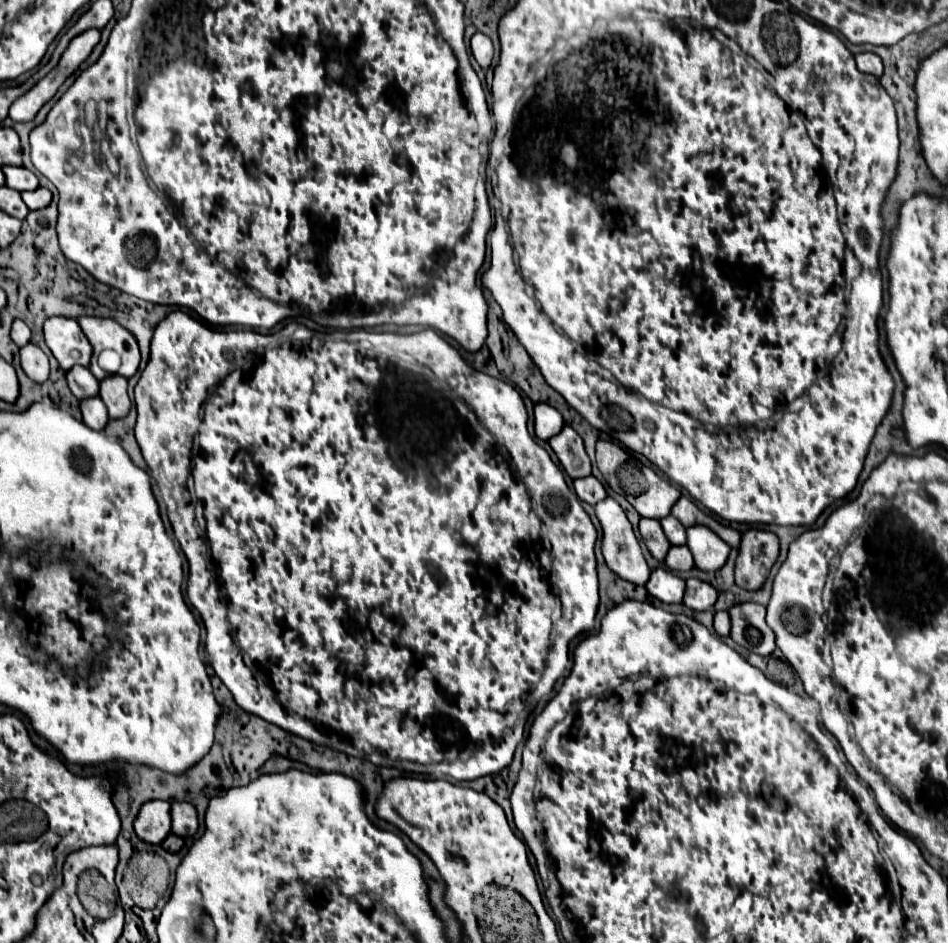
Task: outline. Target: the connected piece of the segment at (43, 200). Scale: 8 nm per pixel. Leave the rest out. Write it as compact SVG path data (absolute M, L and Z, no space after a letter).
M38 187L34 191L24 191L22 199L24 199L24 203L28 205L30 211L36 211L36 209L44 209L50 203L52 195L50 195L50 191L46 187Z

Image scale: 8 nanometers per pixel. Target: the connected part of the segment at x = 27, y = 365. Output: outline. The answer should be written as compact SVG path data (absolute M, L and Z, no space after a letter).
M28 343L20 349L20 365L24 369L24 373L36 381L36 383L44 383L48 379L48 373L50 373L50 365L48 365L48 357L46 353L34 345L34 343Z

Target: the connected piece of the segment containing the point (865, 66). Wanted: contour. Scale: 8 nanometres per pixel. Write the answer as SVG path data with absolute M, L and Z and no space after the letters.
M858 53L856 55L856 65L864 73L872 73L876 77L882 75L882 59L874 53Z

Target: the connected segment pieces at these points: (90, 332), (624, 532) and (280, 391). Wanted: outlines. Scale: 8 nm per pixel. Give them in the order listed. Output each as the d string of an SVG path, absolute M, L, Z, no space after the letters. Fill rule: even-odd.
M78 317L78 323L84 331L84 335L88 337L90 345L92 345L92 363L90 363L90 371L92 375L102 381L104 379L104 371L98 365L98 355L104 349L114 349L116 353L120 353L122 357L122 367L120 367L120 375L122 377L132 377L140 365L140 349L136 343L136 337L122 327L118 321L114 319L104 319L104 317Z
M606 497L604 501L596 503L596 517L602 525L602 553L604 553L604 559L606 559L606 565L622 579L634 583L634 585L644 585L650 577L650 569L644 561L644 555L642 555L642 549L640 549L640 543L632 531L632 525L624 513L624 509L618 505L618 501L614 501L612 497Z
M172 311L172 313L170 313L170 315L168 315L168 317L166 317L166 319L164 319L164 321L160 321L160 325L158 325L158 327L156 327L156 329L154 329L154 339L152 339L152 351L150 351L150 361L148 361L148 365L146 365L146 369L144 369L144 371L142 371L142 377L140 377L140 381L138 381L138 385L136 385L136 389L134 389L134 397L136 397L136 411L138 411L138 419L136 419L136 429L134 429L134 431L136 431L136 439L138 439L138 445L140 445L140 449L142 449L142 455L144 455L144 459L146 459L146 465L148 465L148 469L150 469L150 475L152 475L152 477L154 477L154 479L156 479L156 481L158 481L158 485L160 485L160 491L162 491L162 499L164 499L164 503L166 503L166 507L168 507L168 519L170 519L170 523L172 523L172 527L174 527L174 537L176 537L176 539L178 539L178 543L180 543L180 547L182 547L182 551L184 551L184 555L186 555L186 559L188 559L188 565L190 565L190 577L188 577L188 587L186 587L186 593L188 593L188 599L190 599L190 601L192 601L192 605L194 605L194 607L196 607L196 609L198 609L198 611L200 611L200 617L202 617L202 621L204 621L204 627L206 627L206 653L208 653L208 655L210 655L210 665L212 665L212 667L214 667L214 671L216 671L216 675L218 675L218 677L220 677L220 679L222 679L222 683L224 683L224 685L226 685L226 687L228 687L228 689L230 689L230 693L232 693L232 695L234 695L234 701L236 701L236 703L238 703L238 705L240 705L240 707L242 707L242 709L246 709L246 711L248 711L248 713L254 713L254 715L258 715L258 717L262 717L262 719L268 719L268 721L270 721L270 723L274 723L274 725L278 725L278 727L282 727L282 729L286 729L286 731L288 731L288 733L294 733L294 735L298 735L298 737L302 737L302 739L308 739L308 741L312 741L312 743L318 743L318 745L326 745L326 747L332 747L332 749L336 749L336 751L340 751L340 753L348 753L348 755L352 755L352 757L364 757L364 759L368 759L368 761L372 761L372 763L374 763L374 765L384 765L384 767L400 767L400 765L402 765L402 763L410 763L410 765L412 765L412 763L414 763L414 771L418 771L418 773L424 773L424 771L426 771L426 767L428 767L428 771L432 771L432 773L442 773L442 775L448 775L448 777L452 777L452 779L454 779L454 781L474 781L474 779L478 779L478 777L480 777L480 775L488 775L488 773L498 773L498 771L502 771L502 769L504 769L504 767L508 767L508 765L510 765L510 763L512 763L512 757L514 757L514 753L515 753L515 751L516 751L516 747L518 747L518 743L520 743L520 741L523 741L523 740L524 740L524 737L523 737L523 734L524 734L524 727L525 727L525 724L526 724L526 723L522 723L522 721L520 721L520 717L522 717L522 715L520 715L520 713L522 713L522 711L524 711L524 709L526 709L526 697L528 697L528 693L530 693L530 689L538 689L538 681L556 681L556 679L558 679L558 677L560 677L560 675L562 675L562 673L563 673L563 672L564 672L564 671L565 671L565 670L566 670L566 669L567 669L567 667L568 667L568 665L569 665L569 663L570 663L570 659L569 659L569 644L570 644L570 639L574 639L574 637L576 637L576 635L578 635L578 633L582 633L582 631L590 631L590 629L593 629L593 627L594 627L594 617L596 617L596 609L598 609L598 573L596 573L596 557L594 557L594 545L596 545L596 537L598 537L598 533L596 533L596 529L594 529L594 525L592 525L592 519L590 519L590 517L588 517L588 513L586 513L586 511L584 511L584 509L582 509L582 505L580 505L580 499L578 499L578 495L576 495L576 493L574 493L574 491L572 491L572 489L568 489L568 485L566 485L566 481L564 481L564 475L562 475L562 471L560 471L560 469L558 469L558 465L556 465L556 463L554 463L554 461L552 461L552 459L550 459L550 455L548 455L548 453L546 453L546 449L542 449L542 447L540 447L540 445L538 445L538 443L536 443L536 441L534 441L534 439L532 439L532 437L530 437L530 433L528 433L528 429L526 429L526 421L528 421L528 415L526 415L526 407L524 407L524 401L523 401L523 398L522 398L522 396L521 396L521 394L520 394L520 392L519 392L519 391L518 391L518 390L517 390L517 389L516 389L516 387L514 387L514 385L512 385L512 384L511 384L511 383L509 383L509 382L506 382L506 381L503 381L503 380L500 380L500 379L496 379L496 377L490 377L490 375L486 375L486 373L482 373L482 371L476 371L476 369L474 369L474 367L470 367L470 365L468 365L468 363L466 363L466 361L464 361L464 359L462 359L462 357L460 357L460 353L458 353L458 351L456 351L456 349L454 349L454 347L452 347L452 345L448 345L448 343L446 343L446 340L445 340L445 339L443 339L443 338L442 338L442 337L441 337L441 335L440 335L440 334L439 334L439 333L437 333L437 332L436 332L436 331L435 331L435 330L433 330L433 329L424 329L424 330L423 330L423 331L420 331L420 332L417 332L417 333L375 333L375 332L371 332L371 331L367 331L367 330L365 330L365 329L359 329L359 330L354 330L354 331L351 331L351 338L352 338L352 339L353 339L353 341L354 341L354 343L355 343L355 344L356 344L356 346L357 346L357 350L358 350L358 351L356 351L356 347L354 347L354 343L348 343L348 341L338 341L338 339L336 339L336 337L334 337L334 335L328 335L328 333L314 333L314 331L308 331L308 329L306 329L306 327L304 327L304 325L300 325L300 327L298 327L298 323L290 323L290 325L286 325L286 327L284 327L284 329L282 329L282 331L278 331L278 333L274 333L274 335L262 335L262 334L260 334L260 333L256 333L256 331L252 331L252 330L250 330L250 329L238 329L238 327L234 327L234 329L228 329L228 331L218 331L218 329L212 329L212 327L208 327L208 325L204 325L204 323L200 323L200 321L198 321L198 319L194 319L194 317L190 317L190 315L188 315L188 313L184 313L184 311ZM389 352L393 352L393 354L394 354L394 357L388 357L388 359L386 359L386 357L384 357L384 359L380 359L380 361L378 361L378 359L379 359L379 358L380 358L380 353L381 353L381 354L384 354L384 353L387 353L387 354L388 354L388 353L389 353ZM364 357L365 357L365 358L371 358L371 359L374 359L374 369L378 369L378 377L380 377L380 383L378 383L378 389L376 389L376 385L366 385L366 381L364 381L364 373L362 373L362 371L366 371L366 369L364 369L364 367L366 367L366 363L364 363ZM460 397L462 397L462 399L464 399L464 401L466 401L466 403L468 403L468 407L470 407L470 409L472 409L472 411L474 411L474 413L476 413L476 417L478 417L478 419L480 419L480 421L482 421L482 423L484 423L484 425L486 425L486 429L487 429L487 430L488 430L488 431L489 431L489 432L490 432L490 433L491 433L491 434L492 434L492 435L493 435L493 436L494 436L494 437L495 437L495 440L496 440L496 444L498 444L498 445L499 445L499 446L500 446L500 448L501 448L501 449L503 449L503 450L504 450L504 451L506 451L506 452L507 452L507 454L510 454L510 455L507 455L507 457L505 457L505 458L507 458L507 460L508 460L508 461L507 461L507 462L502 462L502 463L501 463L501 462L499 462L499 463L498 463L498 461L496 461L496 451L494 451L494 447L492 447L492 445L490 445L490 441L488 441L488 439L484 439L484 437L480 437L480 435L478 435L478 433L476 433L476 427L482 427L482 429L484 429L484 425L482 425L482 423L480 423L480 421L478 421L478 419L476 419L476 417L474 417L474 413L472 413L472 411L470 411L470 409L468 409L468 407L464 407L464 405L462 405L462 399L460 399ZM190 475L192 475L192 479L194 479L194 493L196 493L196 497L192 497L192 493L190 493L190 491L188 491L188 477L190 477ZM192 501L194 501L194 507L200 507L200 509L204 509L204 515L200 515L200 517L194 517L194 519L192 519Z

